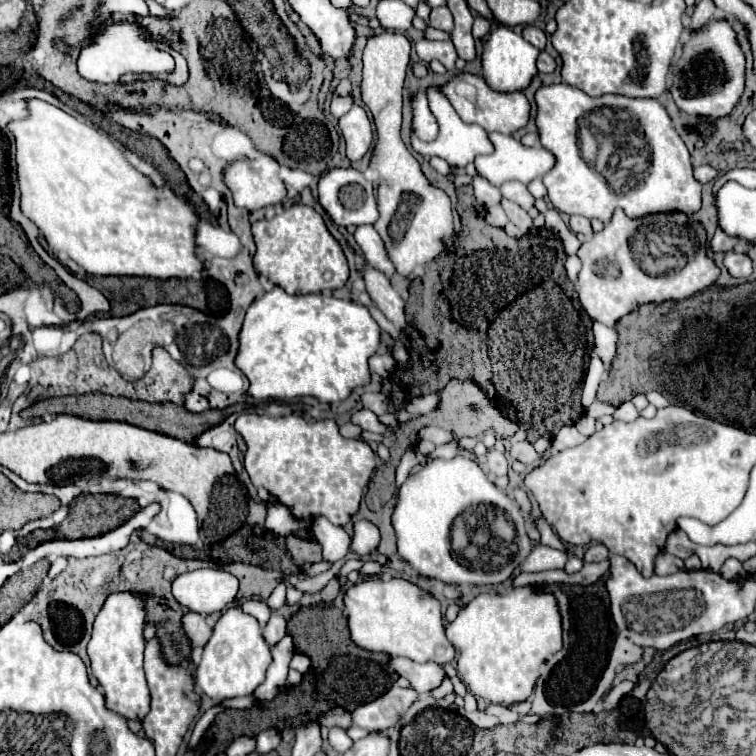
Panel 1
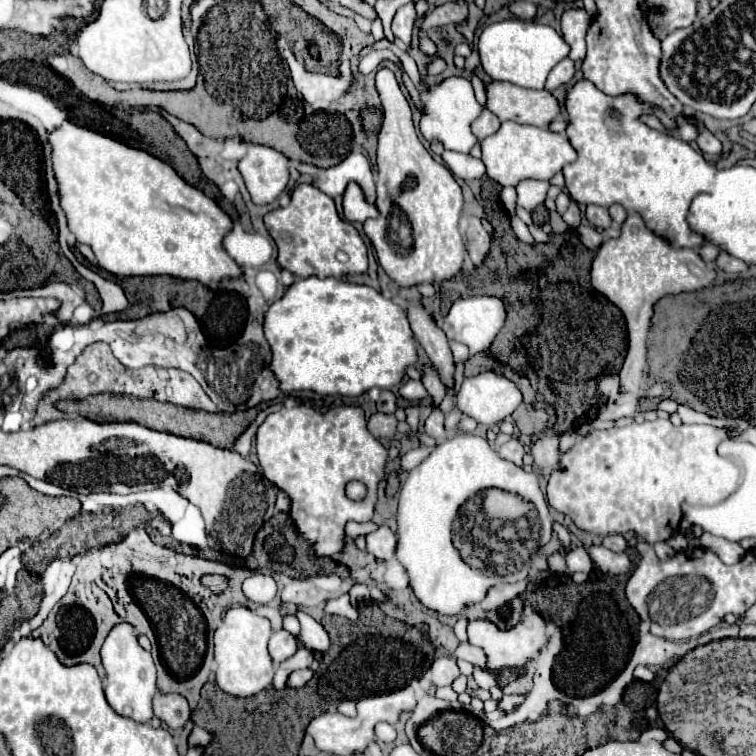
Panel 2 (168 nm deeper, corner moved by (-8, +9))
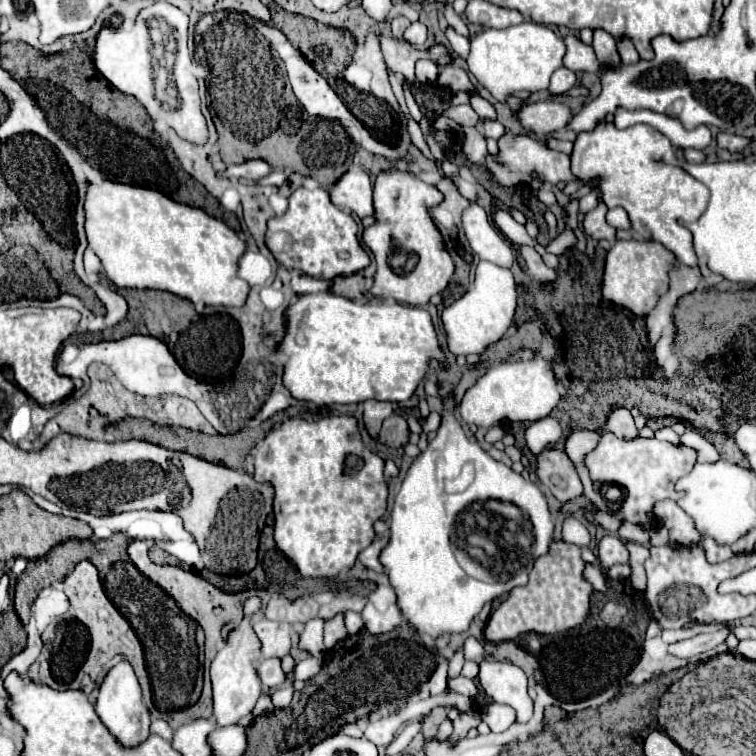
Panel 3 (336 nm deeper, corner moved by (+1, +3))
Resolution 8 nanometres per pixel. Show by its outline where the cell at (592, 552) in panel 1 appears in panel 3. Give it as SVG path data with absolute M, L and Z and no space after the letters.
M604 536L598 542L598 568L606 572L614 564L628 564L628 550L616 536Z

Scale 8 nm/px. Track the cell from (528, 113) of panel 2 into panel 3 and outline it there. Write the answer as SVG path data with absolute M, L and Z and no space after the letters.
M540 100L524 104L514 112L514 116L522 128L526 128L536 136L542 136L562 130L568 124L568 118L572 118L572 112L564 104Z

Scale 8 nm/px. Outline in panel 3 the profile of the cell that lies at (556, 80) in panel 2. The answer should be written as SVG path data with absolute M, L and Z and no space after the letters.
M558 68L554 74L552 74L552 80L550 80L550 92L552 94L564 94L564 92L568 92L572 86L574 86L574 82L576 82L576 76L574 76L574 72L572 70L568 70L568 68Z

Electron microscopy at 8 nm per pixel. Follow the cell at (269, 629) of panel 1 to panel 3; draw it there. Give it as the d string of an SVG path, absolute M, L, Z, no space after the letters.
M264 658L260 662L258 676L260 676L262 684L270 686L270 688L276 688L276 686L284 684L286 682L286 674L282 670L282 660L280 658Z

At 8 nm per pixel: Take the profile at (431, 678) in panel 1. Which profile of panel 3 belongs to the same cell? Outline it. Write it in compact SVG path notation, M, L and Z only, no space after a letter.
M456 676L456 678L448 678L448 690L452 692L458 692L458 694L464 694L468 698L474 698L478 694L476 690L476 684L464 676Z

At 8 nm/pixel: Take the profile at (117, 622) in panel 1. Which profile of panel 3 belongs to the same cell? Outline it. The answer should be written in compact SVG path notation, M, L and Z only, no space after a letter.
M120 662L114 668L108 670L104 682L100 684L98 690L98 700L96 700L96 714L104 722L104 726L116 736L118 742L124 746L136 746L144 738L148 738L150 730L150 714L148 708L142 702L142 688L138 684L138 678L134 674L134 668L130 662Z

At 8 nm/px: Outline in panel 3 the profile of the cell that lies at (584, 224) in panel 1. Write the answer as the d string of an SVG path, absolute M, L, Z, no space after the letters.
M600 202L598 208L590 210L590 212L584 216L582 226L584 226L584 232L586 232L588 236L592 236L592 238L596 238L596 240L614 240L614 232L616 232L616 230L608 226L608 222L606 222L606 212L608 212L608 208Z

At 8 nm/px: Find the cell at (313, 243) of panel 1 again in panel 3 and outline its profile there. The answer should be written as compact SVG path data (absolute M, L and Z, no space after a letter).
M324 188L294 190L288 212L268 220L266 246L284 268L300 270L306 276L320 280L334 280L340 274L354 274L370 264L368 252L358 240L358 226L354 218L336 208Z

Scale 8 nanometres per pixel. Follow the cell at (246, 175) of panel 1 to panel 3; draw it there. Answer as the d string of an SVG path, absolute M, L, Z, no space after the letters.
M246 160L242 164L232 164L226 168L224 176L226 178L242 178L242 180L250 180L250 182L258 182L262 178L266 178L272 172L270 164L264 160Z

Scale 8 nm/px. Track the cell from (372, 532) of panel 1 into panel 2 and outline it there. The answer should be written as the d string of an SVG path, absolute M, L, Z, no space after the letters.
M379 526L379 530L367 534L367 552L377 560L393 560L395 544L397 536L387 526Z

